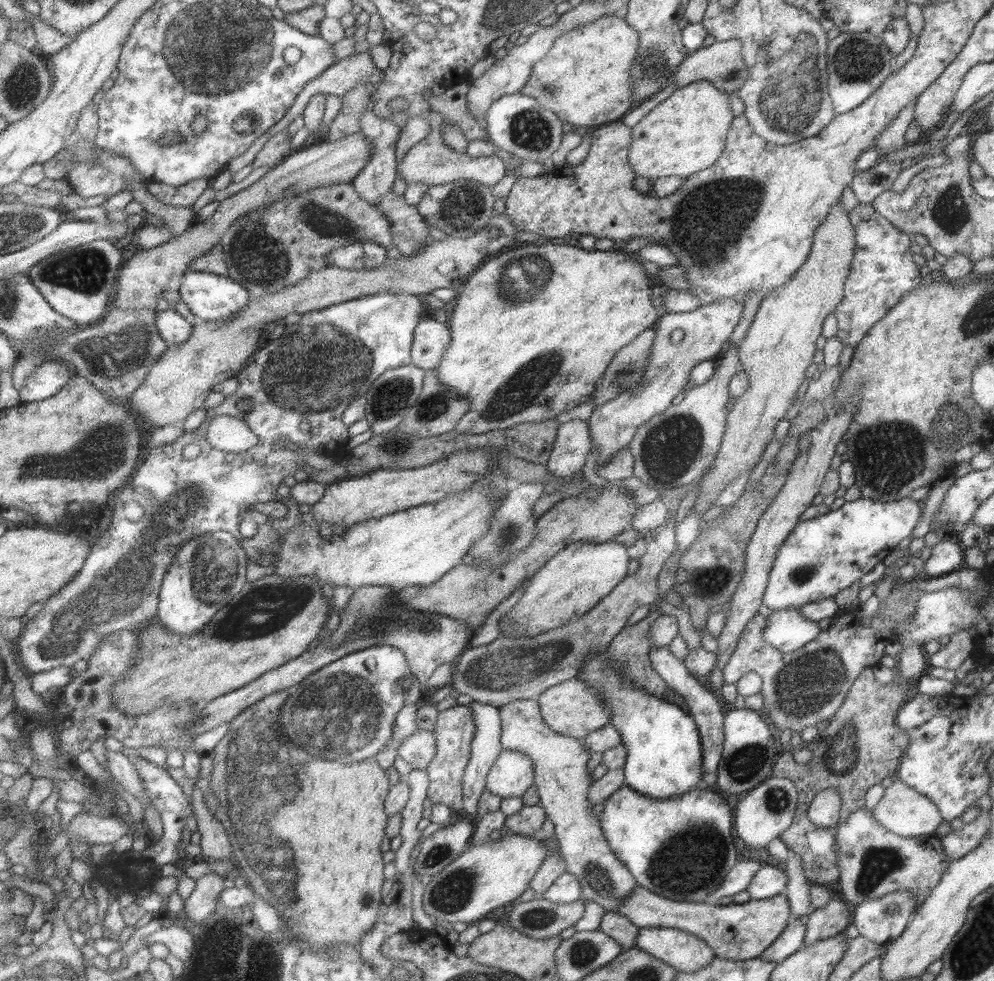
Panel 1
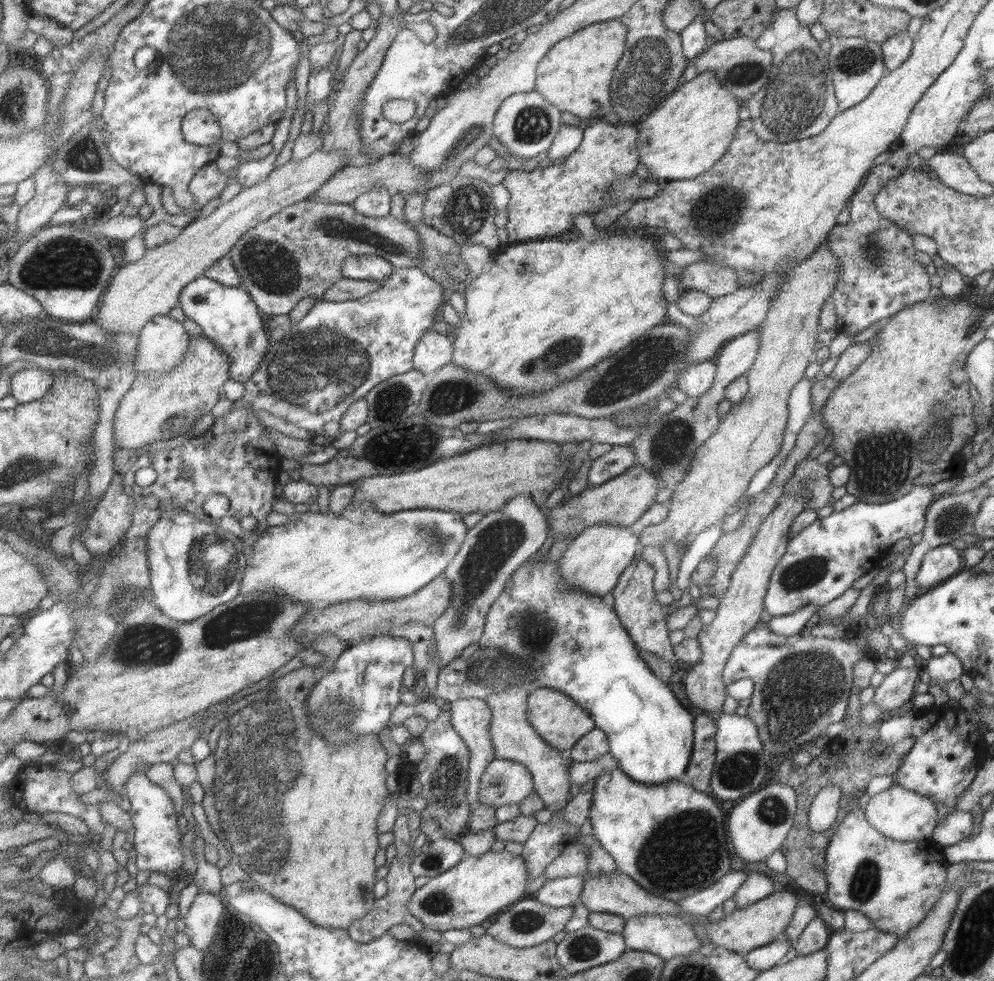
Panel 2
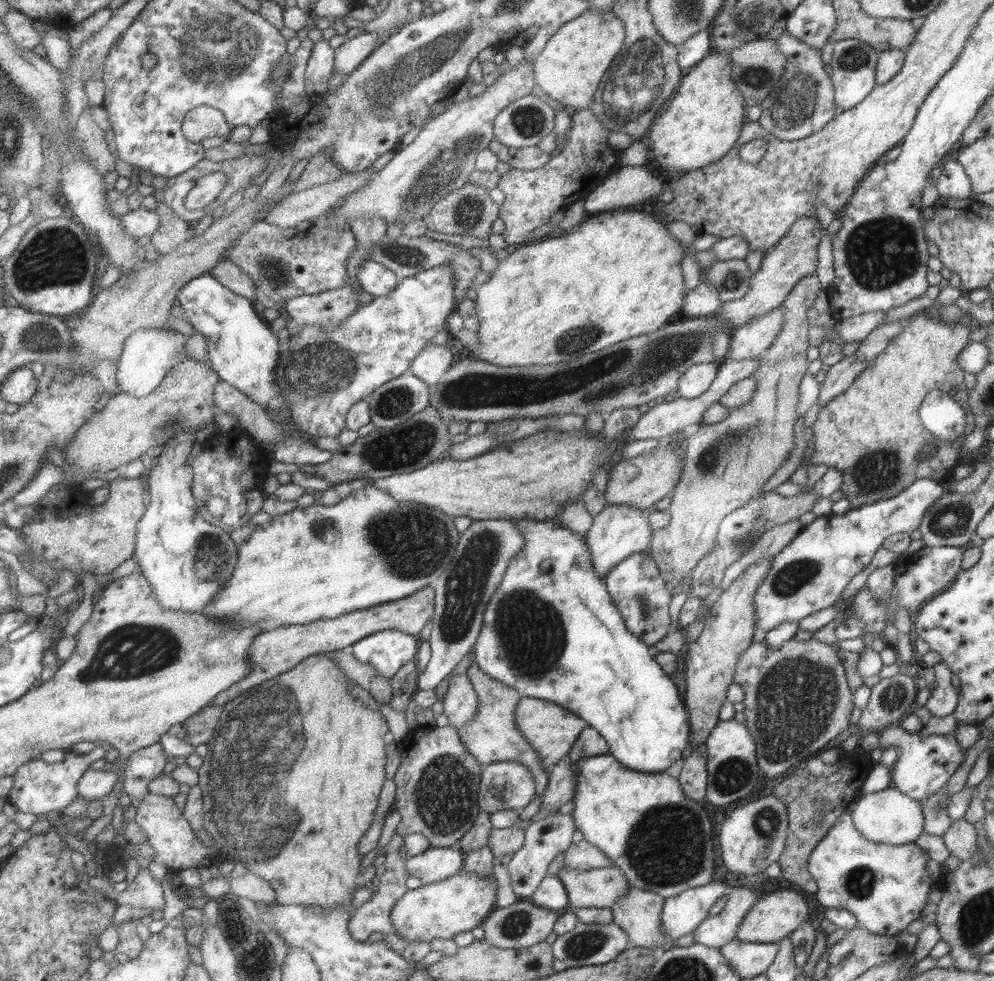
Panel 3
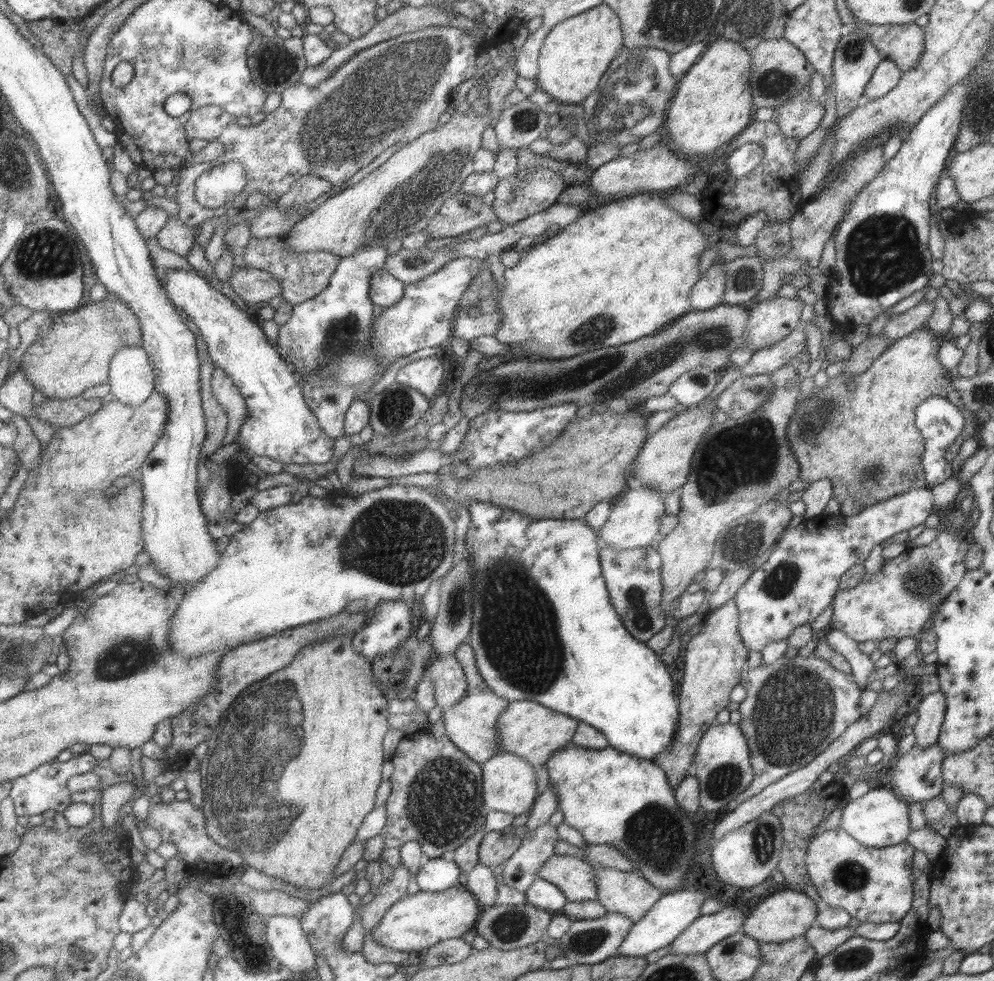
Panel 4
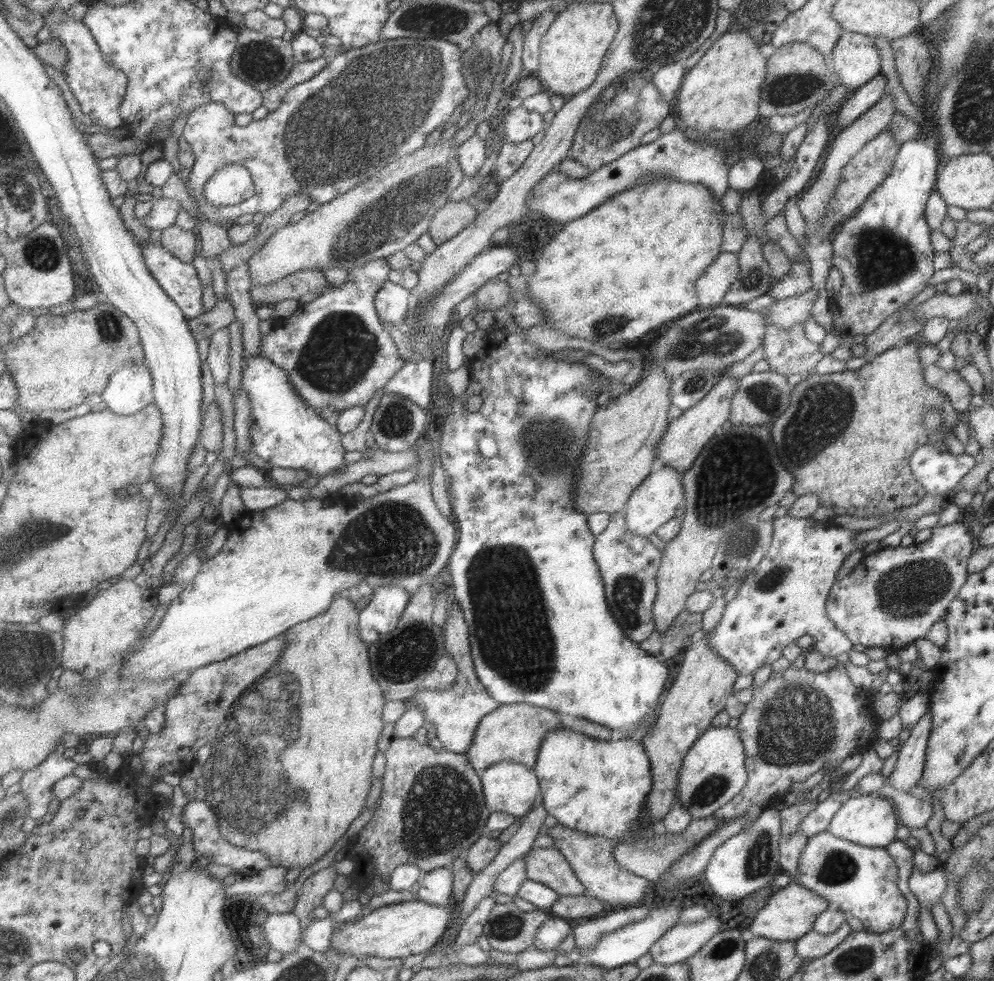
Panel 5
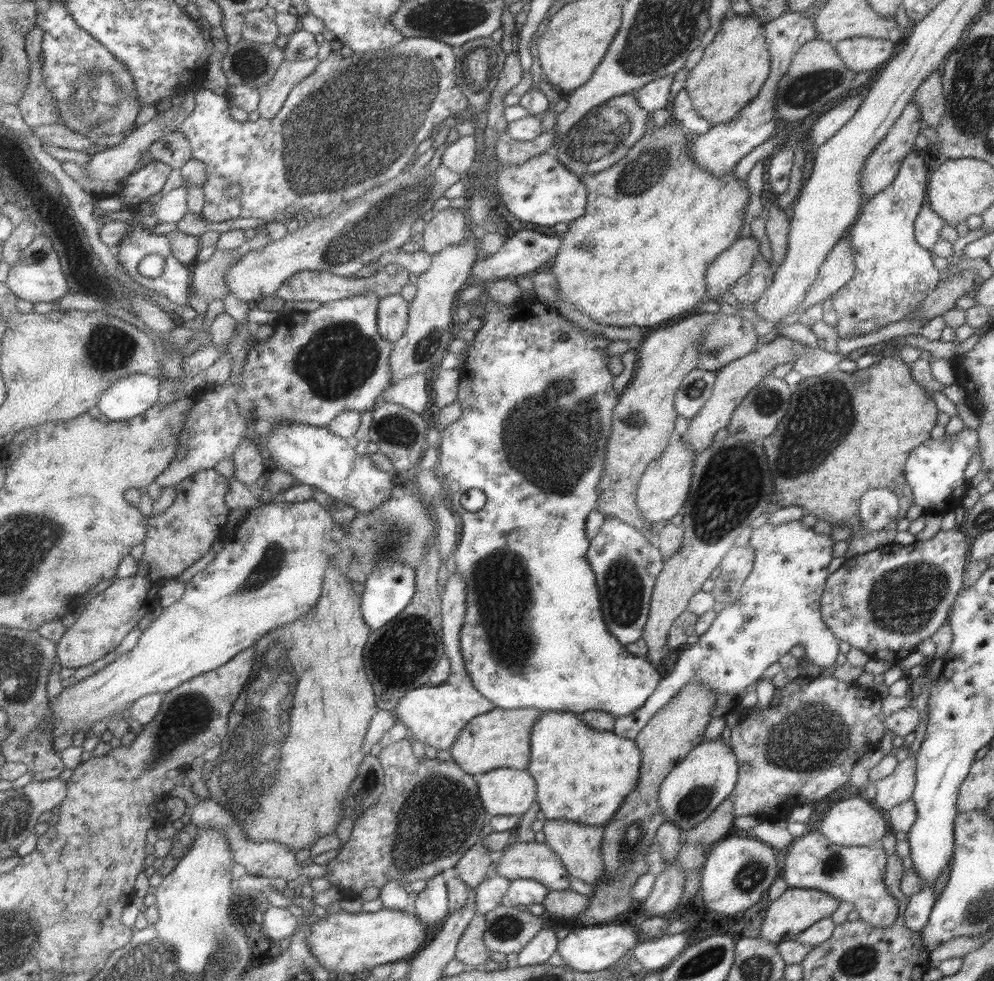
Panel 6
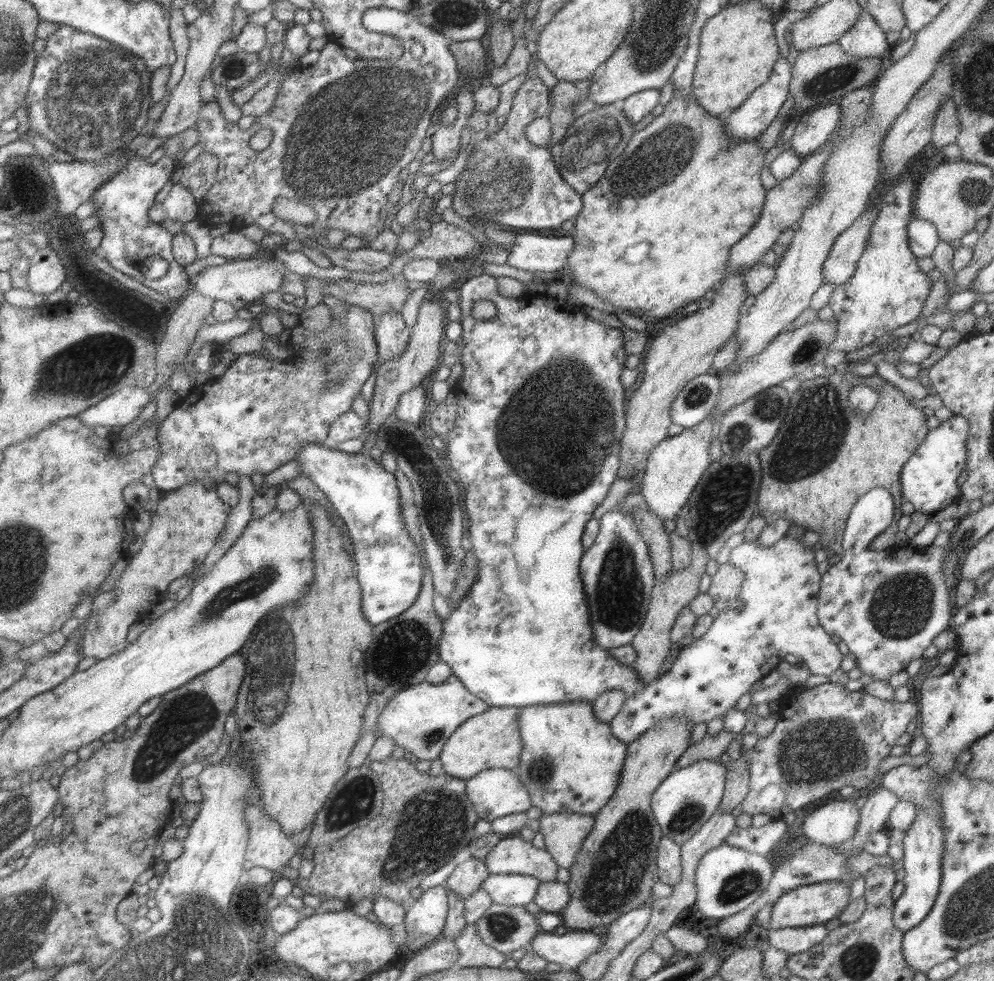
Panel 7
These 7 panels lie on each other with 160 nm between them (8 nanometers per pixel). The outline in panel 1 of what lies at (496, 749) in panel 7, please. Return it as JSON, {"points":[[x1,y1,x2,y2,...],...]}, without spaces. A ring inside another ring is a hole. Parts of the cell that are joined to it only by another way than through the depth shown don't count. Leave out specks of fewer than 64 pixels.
{"points":[[576,676,546,688,535,698,535,701,545,726,563,736,582,740,593,730,597,730,608,723,608,710,604,707,600,694,584,682,580,682]]}

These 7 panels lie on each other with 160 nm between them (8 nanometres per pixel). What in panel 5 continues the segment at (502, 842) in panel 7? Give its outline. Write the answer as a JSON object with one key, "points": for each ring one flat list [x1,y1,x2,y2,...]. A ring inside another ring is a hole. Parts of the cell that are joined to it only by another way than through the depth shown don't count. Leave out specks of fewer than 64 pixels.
{"points":[[553,846,531,847,524,854,525,877,543,884,558,896,583,895,585,888,573,875,564,856]]}

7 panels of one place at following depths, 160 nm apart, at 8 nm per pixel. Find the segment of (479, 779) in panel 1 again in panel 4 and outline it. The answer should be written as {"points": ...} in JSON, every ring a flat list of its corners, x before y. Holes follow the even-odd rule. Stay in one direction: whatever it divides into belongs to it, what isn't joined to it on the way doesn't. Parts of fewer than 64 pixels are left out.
{"points":[[453,655,435,658,429,664,428,679,434,688,434,704,441,709,454,705,464,693,464,672]]}

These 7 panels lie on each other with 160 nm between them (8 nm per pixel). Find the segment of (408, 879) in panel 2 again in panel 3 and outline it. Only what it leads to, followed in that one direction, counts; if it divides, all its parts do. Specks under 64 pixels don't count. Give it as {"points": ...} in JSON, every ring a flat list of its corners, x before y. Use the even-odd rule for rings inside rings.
{"points":[[393,834,392,839,385,846,385,872,380,877,380,881,376,886,376,893,374,897,369,901,363,903,351,917,349,928,351,934,355,940,360,942,373,942,375,939,382,941,393,952,397,952,399,956,402,956,405,960,411,962,418,962,430,951,430,944,427,942,409,942,401,939,395,931,393,931,393,925,391,925,390,917,391,910,395,905,395,902,405,894,408,890,405,885,405,881,408,878,407,872,405,872,405,860,407,856,404,849,404,839,400,837,400,834]]}

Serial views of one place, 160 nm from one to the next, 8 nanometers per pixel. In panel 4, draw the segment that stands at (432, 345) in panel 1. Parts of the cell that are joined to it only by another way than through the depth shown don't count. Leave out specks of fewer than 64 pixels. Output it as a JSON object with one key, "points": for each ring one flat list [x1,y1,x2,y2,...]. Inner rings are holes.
{"points":[[435,355,410,361,396,371,395,383,409,386,421,393,427,401,431,402,435,390,441,384,443,364]]}

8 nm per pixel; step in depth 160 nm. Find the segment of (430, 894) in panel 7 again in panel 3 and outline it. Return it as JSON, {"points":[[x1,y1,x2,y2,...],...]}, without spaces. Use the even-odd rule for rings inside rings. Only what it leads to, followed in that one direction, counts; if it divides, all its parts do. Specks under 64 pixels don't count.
{"points":[[456,845,447,848,429,848,421,854,407,857,405,872,421,881,421,885,443,881,463,867,464,854]]}

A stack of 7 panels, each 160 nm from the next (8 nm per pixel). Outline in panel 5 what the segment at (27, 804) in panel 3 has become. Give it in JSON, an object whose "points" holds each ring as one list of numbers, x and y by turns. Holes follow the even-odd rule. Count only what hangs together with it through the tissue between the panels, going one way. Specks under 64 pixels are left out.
{"points":[[61,739,56,749,35,769,23,772,21,777,21,791,23,791,30,802,30,818,34,820,42,819,45,814,49,814,49,804,54,796,52,788,62,778,71,775,79,764,67,758,63,754,65,744]]}

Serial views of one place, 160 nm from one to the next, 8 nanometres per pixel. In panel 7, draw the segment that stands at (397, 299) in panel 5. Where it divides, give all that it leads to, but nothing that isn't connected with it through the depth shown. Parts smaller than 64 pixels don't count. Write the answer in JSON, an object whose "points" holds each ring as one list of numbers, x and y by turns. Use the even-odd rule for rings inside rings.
{"points":[[398,312,379,316,375,335,381,360,391,360,402,354,410,342,411,331]]}

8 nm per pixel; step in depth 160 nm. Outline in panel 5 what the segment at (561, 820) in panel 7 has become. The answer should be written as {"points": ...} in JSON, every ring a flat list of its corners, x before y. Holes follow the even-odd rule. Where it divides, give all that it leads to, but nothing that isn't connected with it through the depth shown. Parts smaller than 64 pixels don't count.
{"points":[[559,823,548,828,548,835,553,841,552,846,564,856,575,879,587,891,587,896,608,901,609,909,635,906,635,903,642,900,647,887,652,884,617,865,612,855,614,840,610,838,579,832]]}

